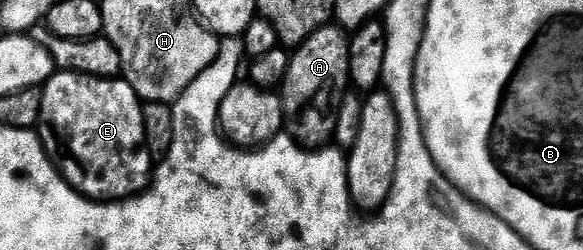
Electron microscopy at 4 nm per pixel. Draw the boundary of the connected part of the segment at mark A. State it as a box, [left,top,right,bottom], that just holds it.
[279,24,350,148]

